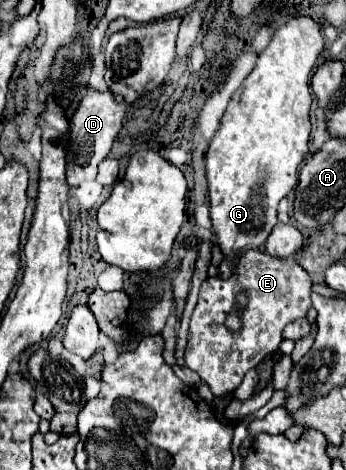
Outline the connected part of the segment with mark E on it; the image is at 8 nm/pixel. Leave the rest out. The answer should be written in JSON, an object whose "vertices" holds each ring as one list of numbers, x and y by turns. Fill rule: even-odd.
{"vertices":[[248,250,236,268,236,274,222,280,218,276,202,282,198,304,190,320,190,336,186,346,186,366,200,374,214,396,232,392,250,368,256,368,266,356,274,354,282,342,282,328,306,316,310,310,312,280,310,274,294,260,272,258,260,250],[246,294,248,302,242,308,242,328,232,332,226,326,228,312,236,306,236,296]]}

